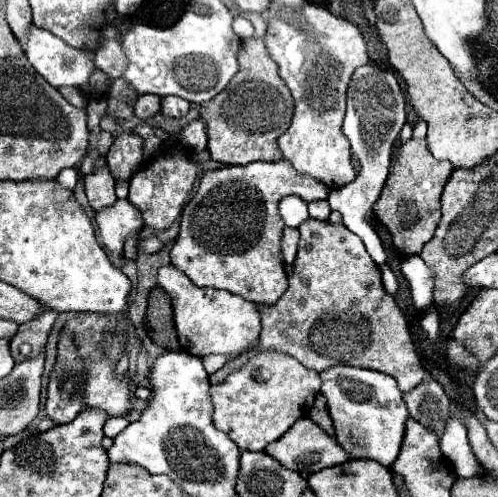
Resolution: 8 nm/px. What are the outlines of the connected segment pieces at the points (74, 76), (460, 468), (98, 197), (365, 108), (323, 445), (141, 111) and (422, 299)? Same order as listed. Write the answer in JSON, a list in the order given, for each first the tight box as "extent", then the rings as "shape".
[{"extent":[23,25,95,93],"shape":[[[31,25],[29,33],[27,33],[27,41],[23,45],[23,51],[29,59],[29,63],[33,65],[33,69],[45,79],[49,81],[53,87],[75,87],[84,93],[90,93],[92,87],[89,78],[95,66],[95,54],[87,49],[74,49],[68,46],[65,41],[61,41],[59,37],[55,37],[51,31],[41,29],[37,25]]]},{"extent":[441,419,481,477],"shape":[[[449,419],[441,435],[441,451],[455,465],[459,477],[475,477],[481,473],[481,463],[477,461],[469,439],[467,427],[461,419]]]},{"extent":[85,159,117,211],"shape":[[[105,159],[97,161],[95,171],[85,177],[85,193],[89,199],[89,205],[95,211],[101,211],[107,205],[113,205],[117,195],[115,195],[115,179],[105,163]]]},{"extent":[329,65,407,265],"shape":[[[375,65],[359,67],[353,73],[349,91],[347,91],[347,117],[343,123],[343,133],[351,141],[353,155],[359,159],[361,169],[359,169],[357,181],[345,185],[343,189],[333,189],[329,193],[329,203],[331,203],[331,209],[335,209],[343,215],[345,227],[349,231],[357,233],[365,241],[365,247],[369,249],[369,255],[373,257],[373,261],[377,265],[385,265],[389,259],[389,253],[377,231],[377,219],[373,213],[373,205],[379,201],[385,181],[389,177],[391,151],[393,151],[393,145],[395,145],[405,121],[407,121],[405,95],[399,87],[397,75],[393,71],[385,71]]]},{"extent":[265,417,349,475],"shape":[[[303,417],[301,421],[297,421],[297,425],[293,425],[293,429],[289,429],[289,433],[285,433],[285,437],[281,437],[281,441],[273,441],[273,445],[269,445],[269,449],[265,449],[271,457],[277,457],[277,461],[281,461],[281,465],[289,467],[289,469],[299,469],[299,473],[311,475],[317,473],[325,467],[333,467],[333,465],[341,465],[345,461],[349,461],[349,455],[343,451],[343,447],[337,443],[337,439],[329,433],[325,433],[317,423],[313,423],[309,417]]]},{"extent":[135,95,161,119],"shape":[[[141,95],[135,103],[135,115],[139,119],[149,119],[161,111],[161,97],[159,95]]]},{"extent":[401,255,433,309],"shape":[[[409,255],[401,263],[401,271],[411,285],[411,297],[417,309],[425,309],[433,303],[433,273],[419,255]]]}]

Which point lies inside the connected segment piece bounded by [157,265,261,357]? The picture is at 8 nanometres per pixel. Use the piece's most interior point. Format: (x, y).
(208, 321)

